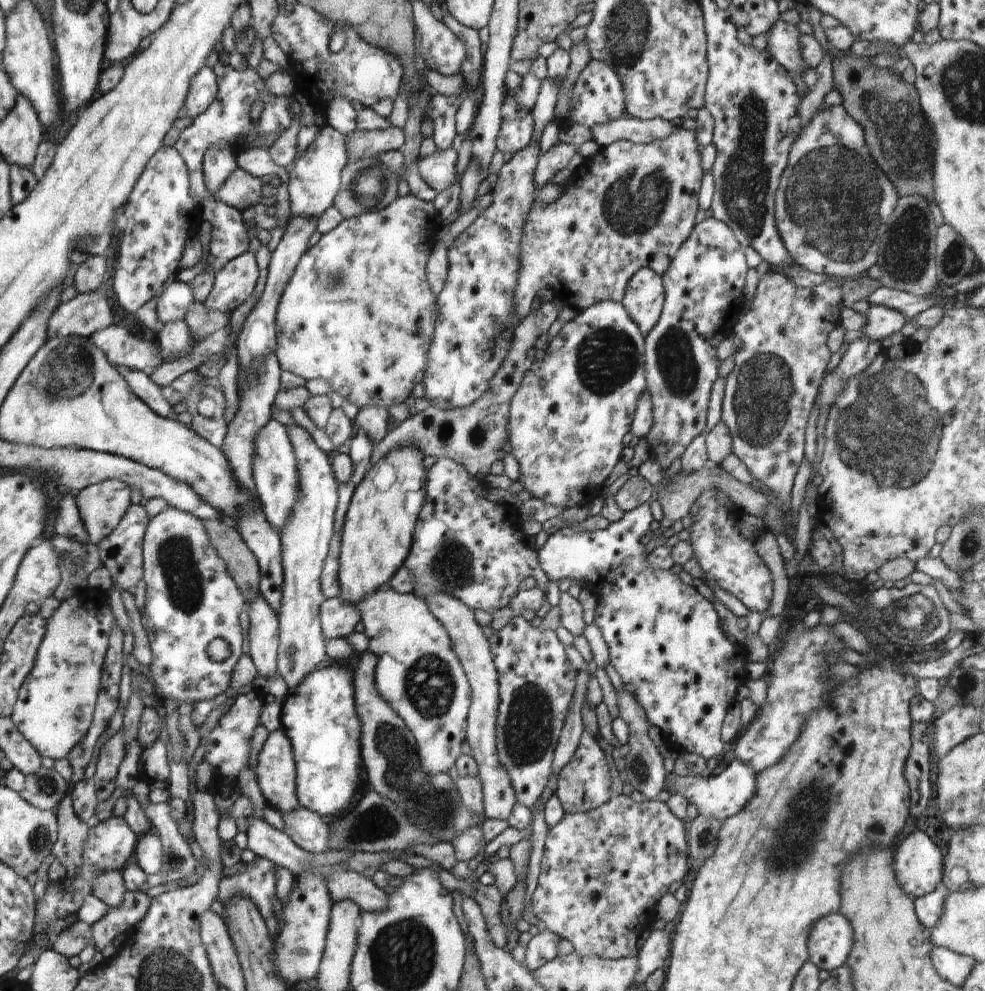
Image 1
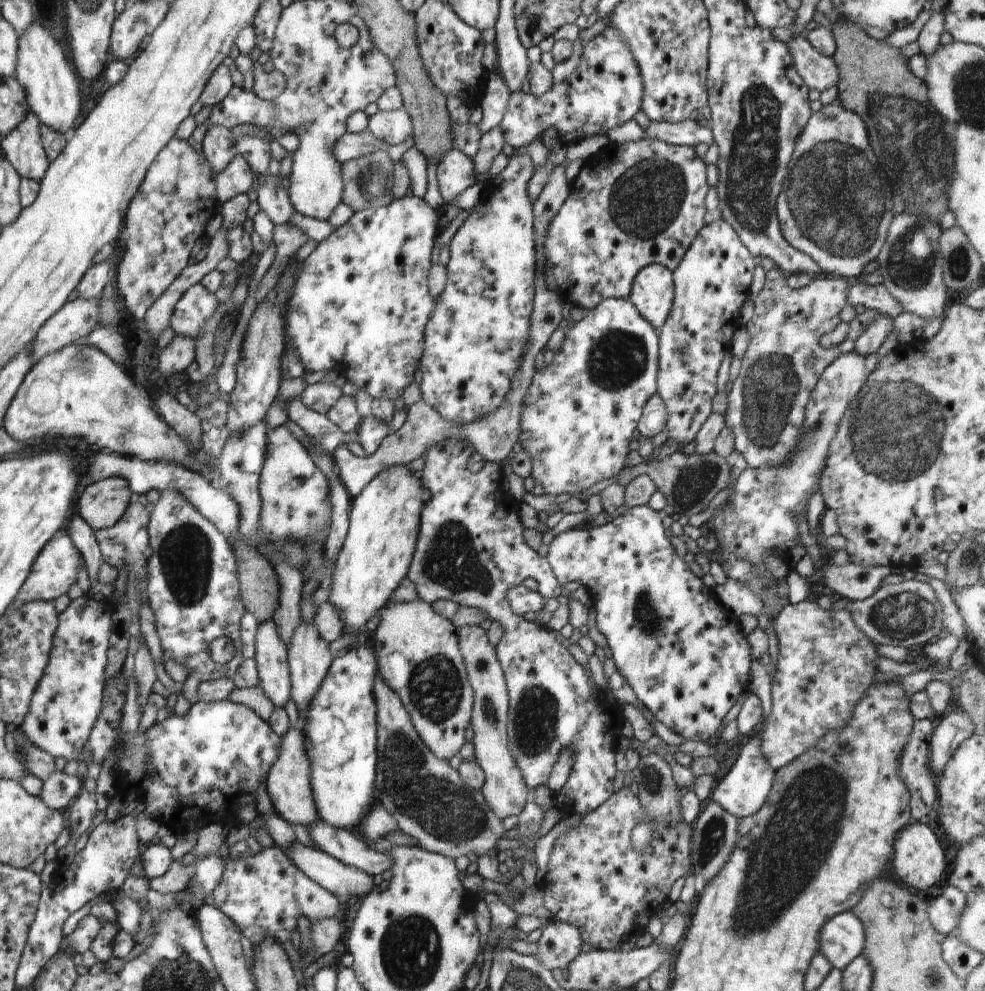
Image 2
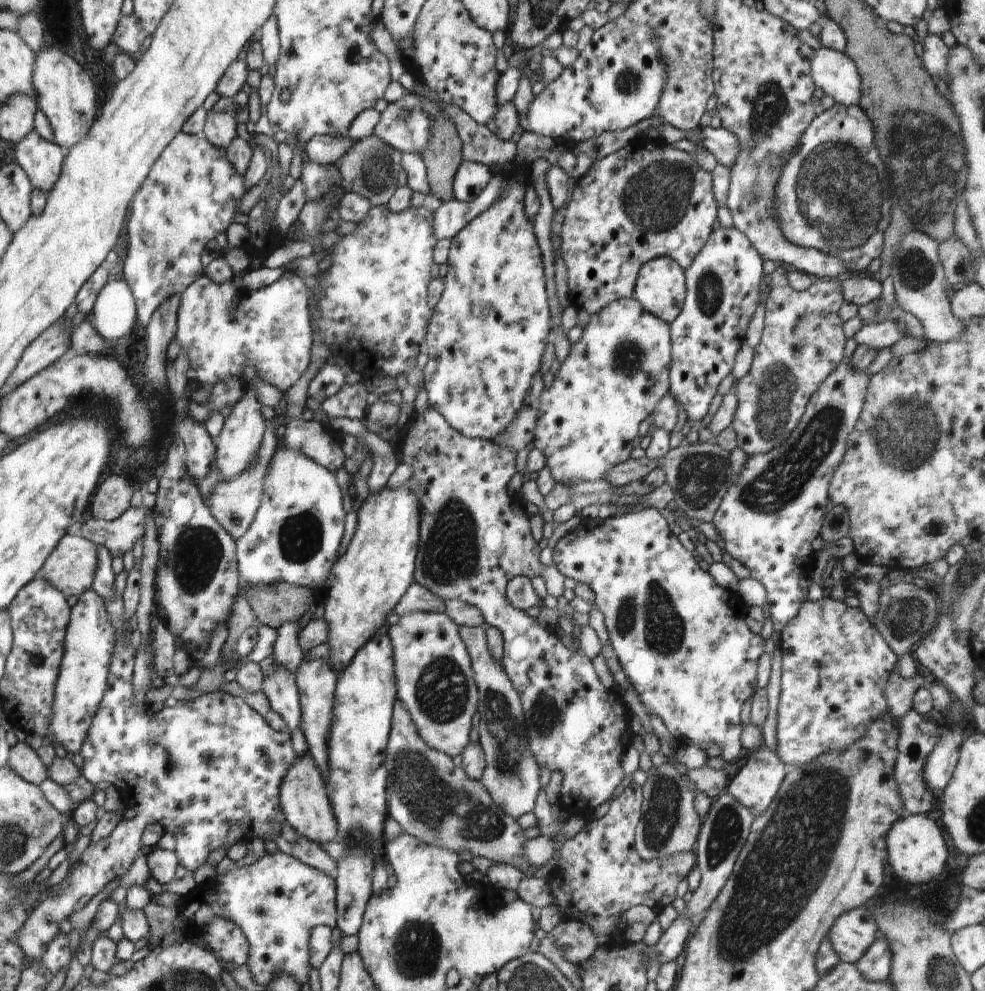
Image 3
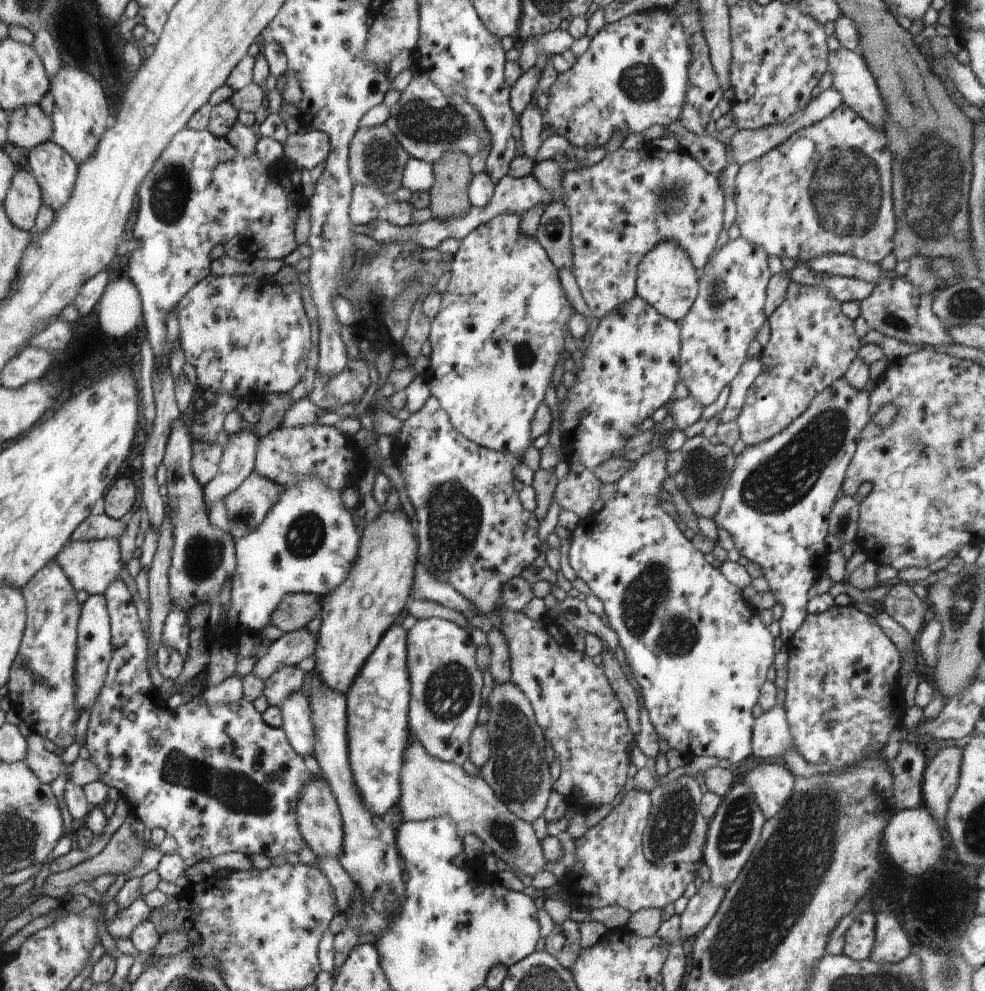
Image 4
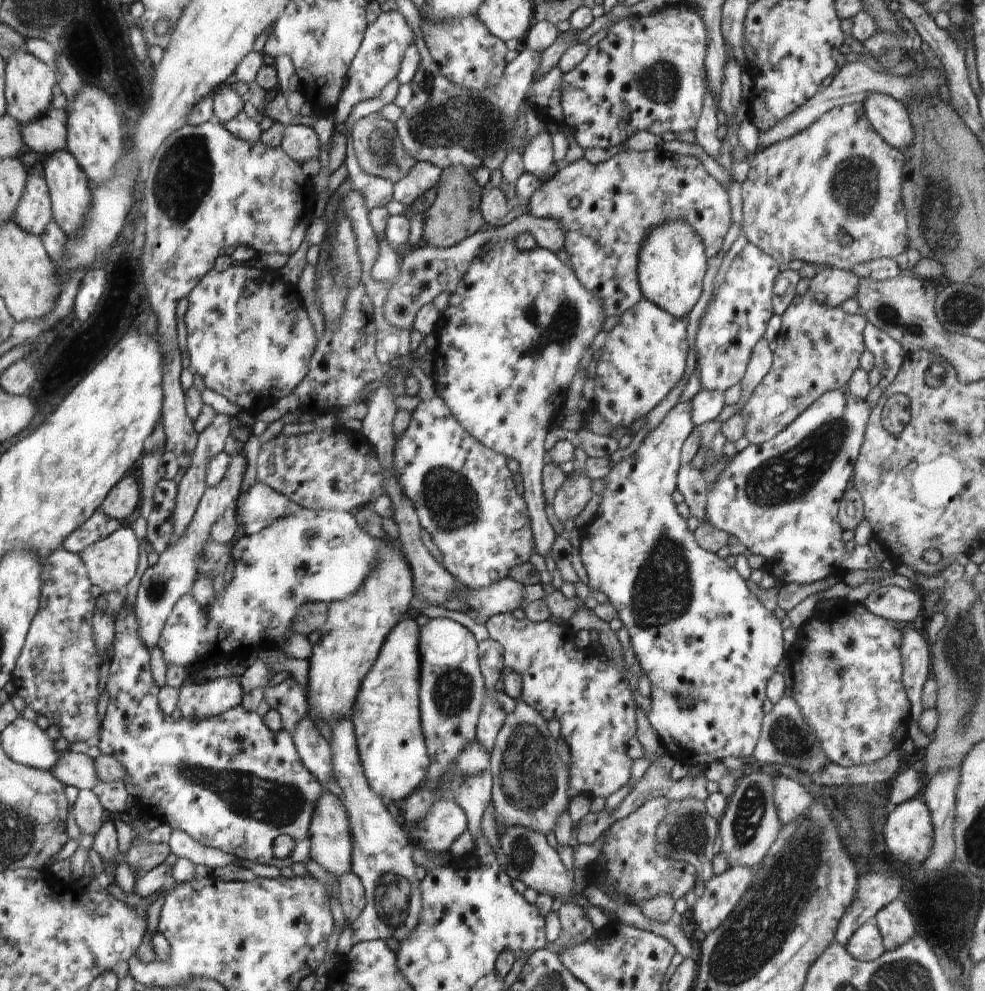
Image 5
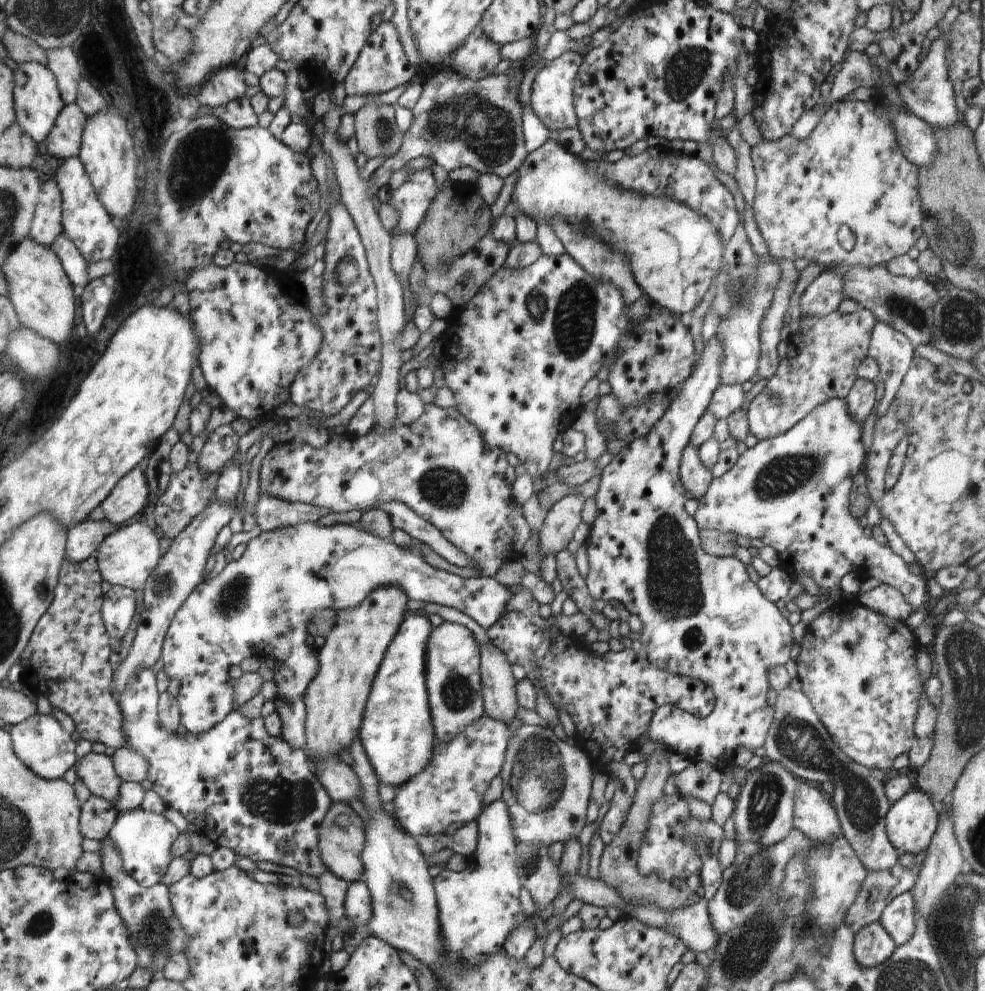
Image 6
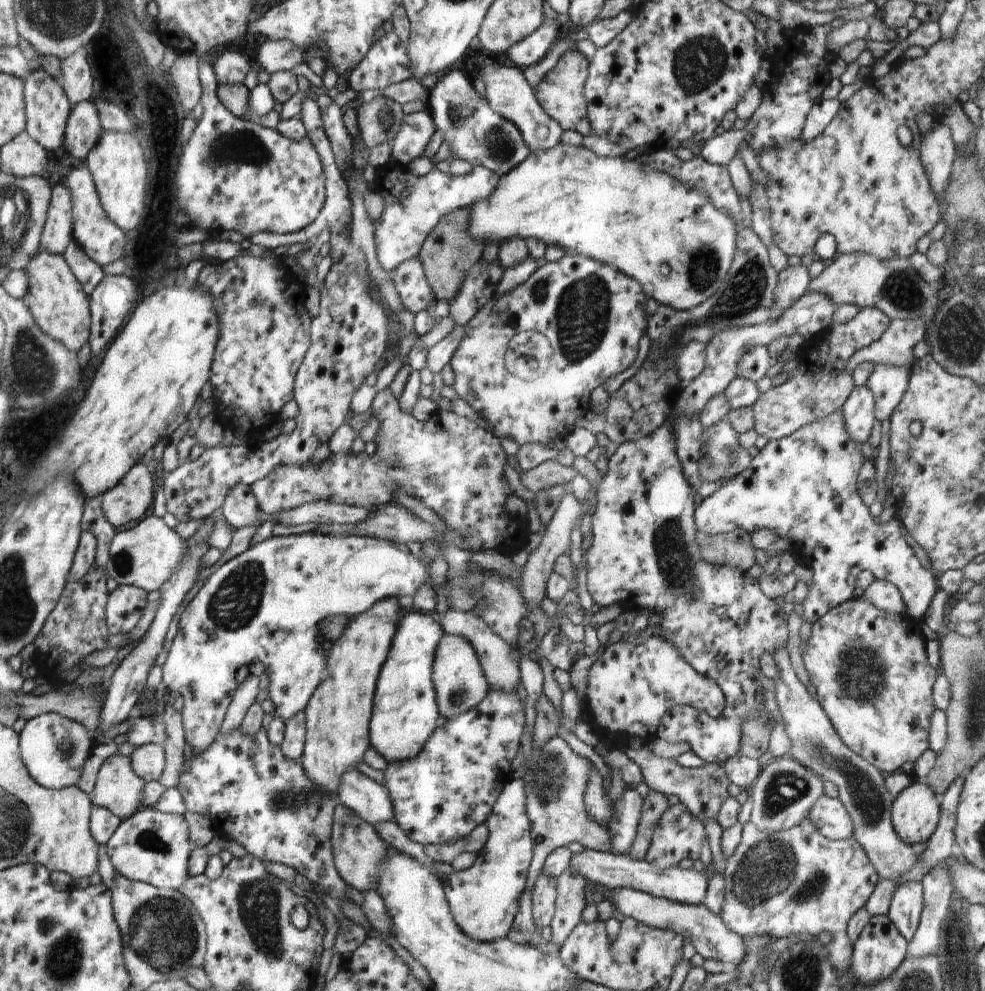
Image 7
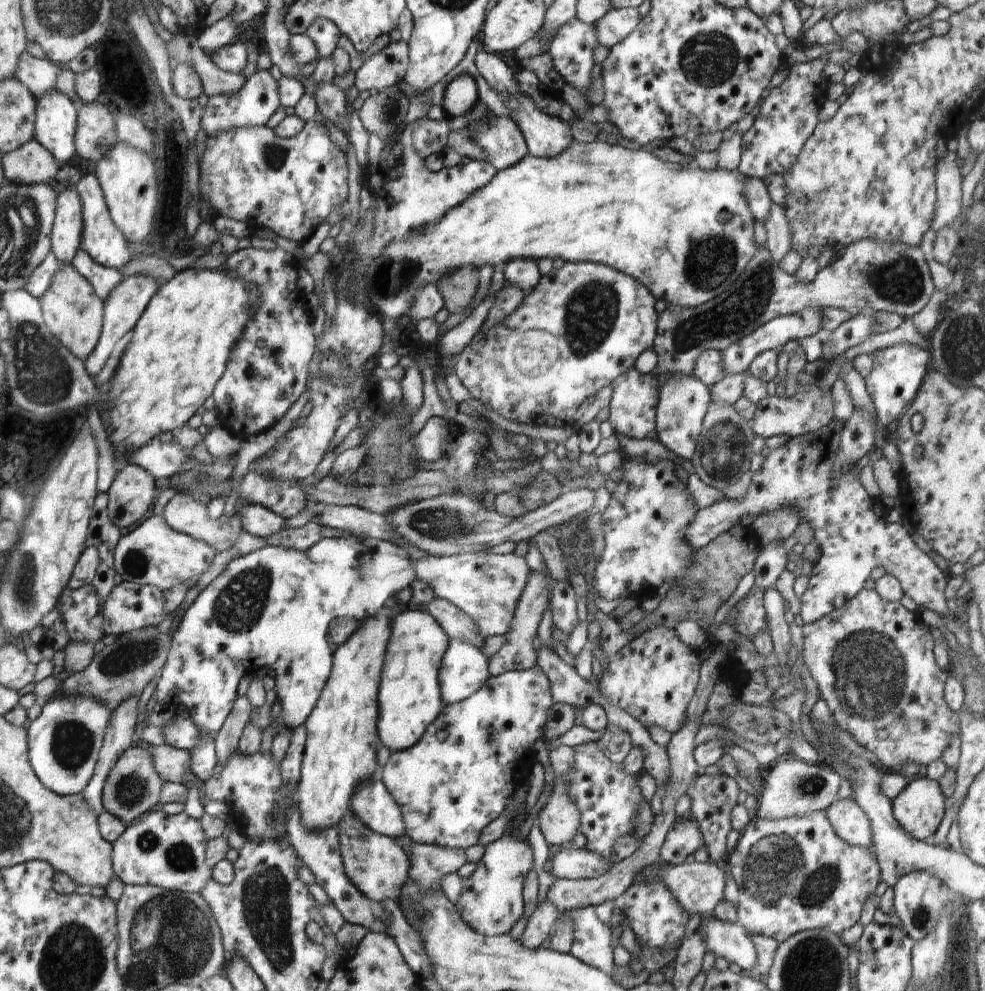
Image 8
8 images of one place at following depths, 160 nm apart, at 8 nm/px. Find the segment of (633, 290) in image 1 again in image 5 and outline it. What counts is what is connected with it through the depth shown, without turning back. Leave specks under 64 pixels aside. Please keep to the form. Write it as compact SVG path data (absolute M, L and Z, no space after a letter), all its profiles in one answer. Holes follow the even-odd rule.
M668 220L645 235L638 252L640 291L658 308L675 318L685 318L702 295L707 268L706 248L694 228L684 220Z

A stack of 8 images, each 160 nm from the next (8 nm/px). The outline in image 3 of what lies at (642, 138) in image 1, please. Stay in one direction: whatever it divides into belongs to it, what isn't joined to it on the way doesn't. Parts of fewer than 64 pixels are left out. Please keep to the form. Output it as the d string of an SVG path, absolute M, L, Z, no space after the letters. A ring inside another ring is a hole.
M708 126L699 129L702 134L701 146L712 152L719 164L731 169L738 158L738 152L740 152L740 144L738 144L736 134L721 127L714 129Z

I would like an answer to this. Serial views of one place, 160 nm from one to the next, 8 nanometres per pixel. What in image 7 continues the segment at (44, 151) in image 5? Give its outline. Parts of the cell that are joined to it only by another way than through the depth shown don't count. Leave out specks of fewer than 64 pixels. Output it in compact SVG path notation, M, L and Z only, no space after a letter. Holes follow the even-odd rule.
M92 100L82 101L74 106L68 119L63 146L66 146L71 156L84 162L98 146L103 132L99 120L99 109Z

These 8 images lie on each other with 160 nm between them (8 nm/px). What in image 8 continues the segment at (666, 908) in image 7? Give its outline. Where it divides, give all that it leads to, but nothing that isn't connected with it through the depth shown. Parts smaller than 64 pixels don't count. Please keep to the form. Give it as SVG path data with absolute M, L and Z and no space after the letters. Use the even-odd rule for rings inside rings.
M712 914L701 918L697 930L708 952L712 952L715 958L722 956L729 964L738 964L741 970L754 968L757 952L751 934L740 923L725 923Z

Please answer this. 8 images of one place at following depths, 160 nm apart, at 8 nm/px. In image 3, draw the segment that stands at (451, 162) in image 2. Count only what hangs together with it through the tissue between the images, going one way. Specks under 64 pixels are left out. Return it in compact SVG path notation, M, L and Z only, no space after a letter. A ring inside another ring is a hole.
M463 161L454 176L454 199L463 202L476 200L476 196L486 188L491 179L492 173L488 166Z

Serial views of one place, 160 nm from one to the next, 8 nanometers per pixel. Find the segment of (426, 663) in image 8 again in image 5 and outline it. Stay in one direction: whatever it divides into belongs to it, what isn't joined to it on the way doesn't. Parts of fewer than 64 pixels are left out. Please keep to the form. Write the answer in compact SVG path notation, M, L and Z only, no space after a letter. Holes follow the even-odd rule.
M408 618L388 634L356 696L351 713L358 753L370 788L380 799L398 802L425 781L430 758L420 720L420 626Z

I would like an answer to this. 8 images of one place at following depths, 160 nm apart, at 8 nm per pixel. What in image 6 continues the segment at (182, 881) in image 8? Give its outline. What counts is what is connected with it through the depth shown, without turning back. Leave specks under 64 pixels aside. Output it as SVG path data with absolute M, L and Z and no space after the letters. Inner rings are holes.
M136 808L136 810L119 814L108 838L122 856L123 868L126 872L130 873L131 877L144 888L150 888L160 882L162 874L166 872L168 864L172 862L174 858L172 844L180 834L180 830L164 814L155 814Z

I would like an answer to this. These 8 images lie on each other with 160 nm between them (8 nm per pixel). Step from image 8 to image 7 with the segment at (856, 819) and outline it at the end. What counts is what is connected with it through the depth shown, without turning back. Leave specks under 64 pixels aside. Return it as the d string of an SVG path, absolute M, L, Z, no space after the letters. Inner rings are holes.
M821 794L810 808L808 818L816 824L818 832L829 840L842 841L854 836L854 822L838 798Z

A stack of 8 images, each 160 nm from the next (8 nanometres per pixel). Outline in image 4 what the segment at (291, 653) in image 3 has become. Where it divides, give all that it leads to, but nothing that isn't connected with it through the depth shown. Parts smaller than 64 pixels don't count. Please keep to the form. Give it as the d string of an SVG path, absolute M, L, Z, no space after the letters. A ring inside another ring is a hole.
M290 665L279 666L278 670L275 670L265 681L263 695L268 699L269 707L280 708L280 704L284 704L288 696L302 689L303 681L304 671L302 669Z

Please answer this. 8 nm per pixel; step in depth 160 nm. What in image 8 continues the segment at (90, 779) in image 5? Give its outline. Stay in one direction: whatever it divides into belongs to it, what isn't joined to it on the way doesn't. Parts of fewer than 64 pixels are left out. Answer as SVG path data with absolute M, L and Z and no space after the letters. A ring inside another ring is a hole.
M140 744L128 747L112 768L103 788L103 807L128 827L138 818L159 807L164 780L153 765L153 756L151 750L140 748Z

